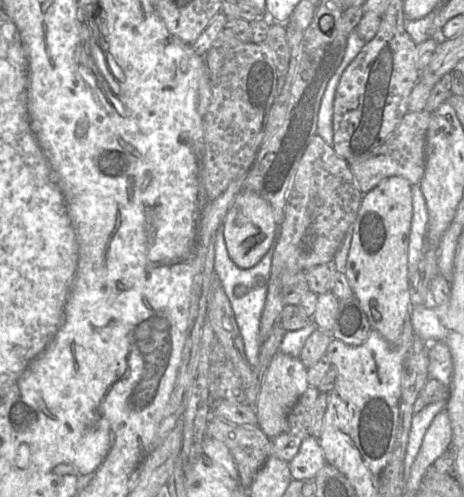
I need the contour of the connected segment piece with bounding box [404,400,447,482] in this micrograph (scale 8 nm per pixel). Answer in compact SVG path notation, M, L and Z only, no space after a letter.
M441 400L427 404L420 412L414 413L412 417L411 430L404 459L404 478L407 481L411 467L420 450L424 435L434 417L446 408L447 400Z

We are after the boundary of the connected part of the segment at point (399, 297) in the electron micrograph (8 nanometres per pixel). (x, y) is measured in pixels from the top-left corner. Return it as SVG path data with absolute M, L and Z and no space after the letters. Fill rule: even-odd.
M400 176L387 177L363 195L355 221L350 227L352 242L345 275L371 328L377 330L392 346L397 345L411 309L408 247L412 207L412 184Z

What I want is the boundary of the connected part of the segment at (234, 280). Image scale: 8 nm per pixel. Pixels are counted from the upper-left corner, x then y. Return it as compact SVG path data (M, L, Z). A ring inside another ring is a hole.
M280 225L277 227L275 233L275 239L269 249L269 251L264 255L264 257L253 267L248 269L243 269L238 267L230 258L228 250L226 247L225 239L222 232L222 226L218 229L215 240L215 277L217 277L223 287L223 290L231 304L239 331L241 333L244 351L246 358L252 368L255 368L259 364L259 354L260 348L262 346L261 334L260 334L260 323L263 310L266 303L267 291L268 291L268 281L271 273L272 258L275 246L280 238Z

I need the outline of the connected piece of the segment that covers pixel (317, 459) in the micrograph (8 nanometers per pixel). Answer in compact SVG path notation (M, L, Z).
M310 435L302 441L298 453L289 462L289 469L294 480L313 481L325 464L319 440Z

